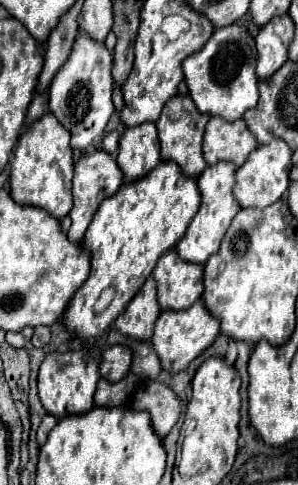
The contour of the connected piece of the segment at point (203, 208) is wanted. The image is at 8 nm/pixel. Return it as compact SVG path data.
M215 163L209 165L199 177L197 177L197 187L201 193L201 203L199 203L199 211L195 213L195 217L191 219L187 233L177 241L175 251L179 253L181 259L189 261L189 263L197 263L197 265L205 265L205 261L217 253L219 245L221 245L221 237L225 235L227 227L231 225L231 219L235 217L235 213L241 209L239 203L233 199L233 185L235 185L235 171L237 167L233 163Z

